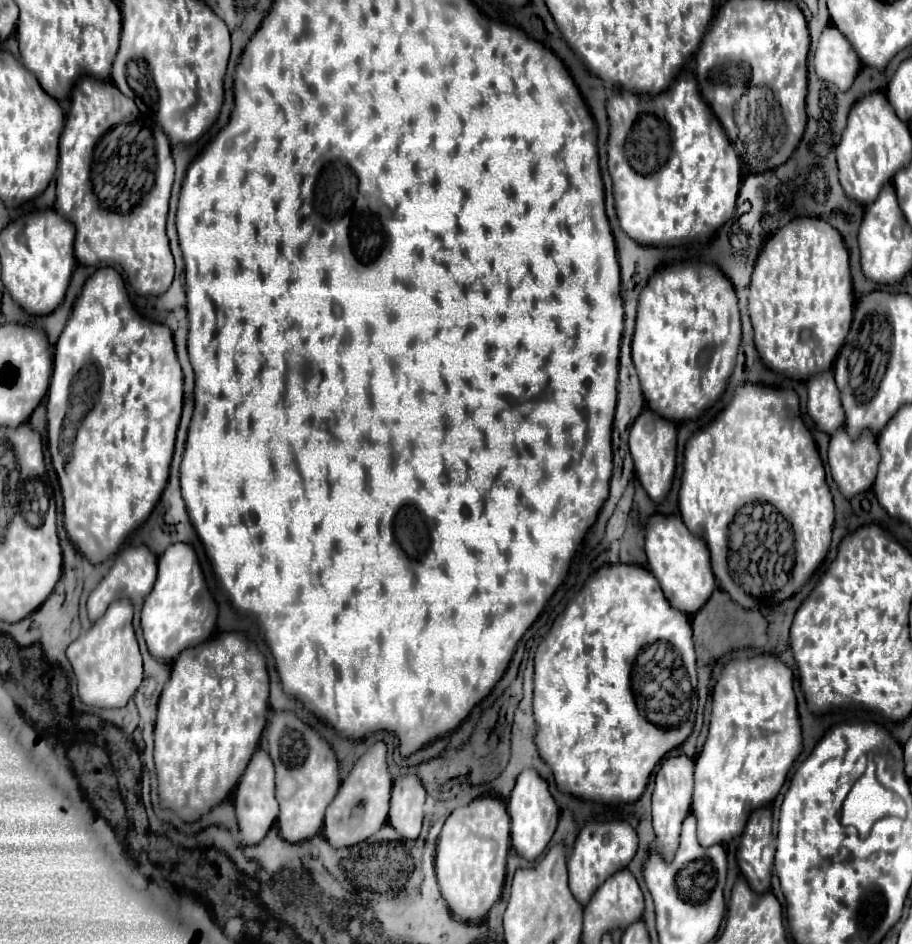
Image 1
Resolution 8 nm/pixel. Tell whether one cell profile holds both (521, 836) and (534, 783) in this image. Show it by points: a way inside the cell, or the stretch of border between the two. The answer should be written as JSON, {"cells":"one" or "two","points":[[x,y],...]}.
{"cells":"one","points":[[531,810]]}

